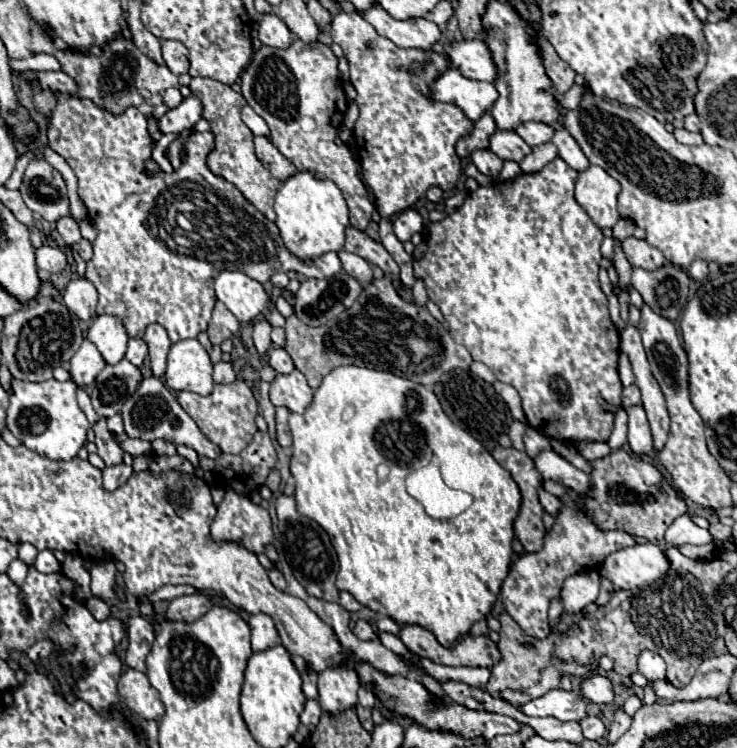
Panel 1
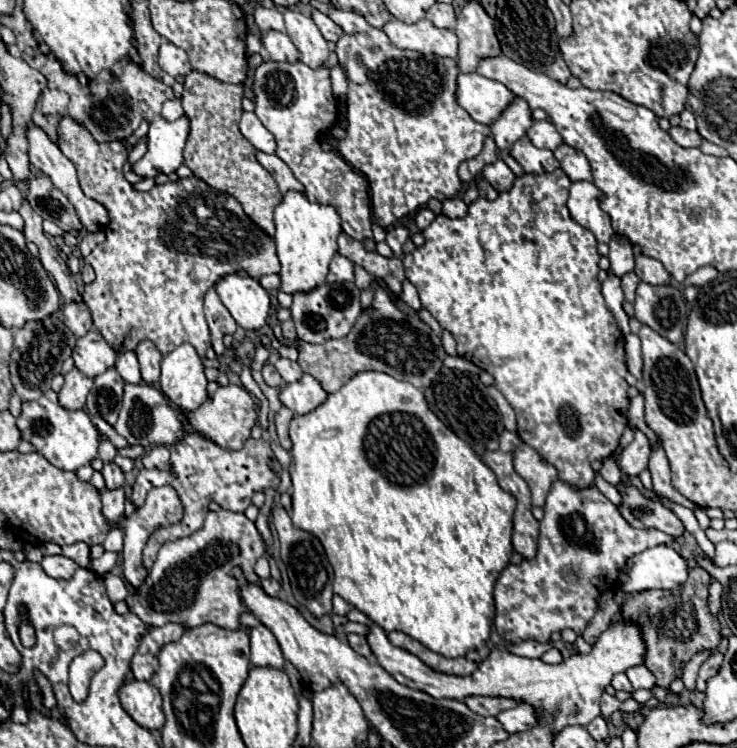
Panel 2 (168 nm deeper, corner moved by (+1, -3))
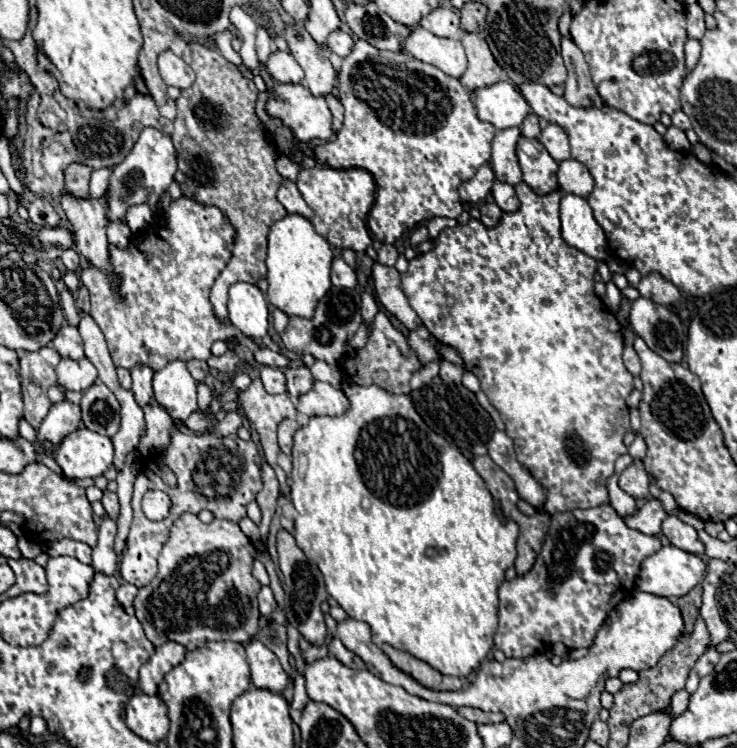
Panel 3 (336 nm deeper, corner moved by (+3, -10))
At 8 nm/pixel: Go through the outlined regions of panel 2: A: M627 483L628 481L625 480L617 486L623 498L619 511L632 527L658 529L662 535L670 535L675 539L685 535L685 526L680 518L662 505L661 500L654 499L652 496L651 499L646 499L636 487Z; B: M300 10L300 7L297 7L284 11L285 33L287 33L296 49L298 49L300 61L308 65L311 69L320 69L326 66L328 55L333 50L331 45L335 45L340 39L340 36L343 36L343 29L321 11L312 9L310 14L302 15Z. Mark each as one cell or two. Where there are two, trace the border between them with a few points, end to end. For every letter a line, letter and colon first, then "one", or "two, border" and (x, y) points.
A: one
B: two, border (310, 14), (319, 32), (330, 45)

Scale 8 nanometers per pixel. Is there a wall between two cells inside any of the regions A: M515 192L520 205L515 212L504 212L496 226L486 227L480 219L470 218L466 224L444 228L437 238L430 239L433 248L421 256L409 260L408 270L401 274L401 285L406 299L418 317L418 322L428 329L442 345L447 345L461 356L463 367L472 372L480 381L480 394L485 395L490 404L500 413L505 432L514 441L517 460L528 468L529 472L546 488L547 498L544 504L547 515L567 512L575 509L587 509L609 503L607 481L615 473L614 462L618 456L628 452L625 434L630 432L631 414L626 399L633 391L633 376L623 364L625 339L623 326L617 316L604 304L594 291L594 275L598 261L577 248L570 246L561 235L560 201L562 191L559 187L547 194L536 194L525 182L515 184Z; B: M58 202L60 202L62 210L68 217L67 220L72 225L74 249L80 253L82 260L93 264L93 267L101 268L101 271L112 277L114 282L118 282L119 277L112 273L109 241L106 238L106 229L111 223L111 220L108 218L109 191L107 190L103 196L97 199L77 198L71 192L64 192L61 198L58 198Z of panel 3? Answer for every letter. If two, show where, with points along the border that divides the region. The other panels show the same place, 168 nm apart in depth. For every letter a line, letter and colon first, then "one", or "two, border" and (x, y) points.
A: one
B: one

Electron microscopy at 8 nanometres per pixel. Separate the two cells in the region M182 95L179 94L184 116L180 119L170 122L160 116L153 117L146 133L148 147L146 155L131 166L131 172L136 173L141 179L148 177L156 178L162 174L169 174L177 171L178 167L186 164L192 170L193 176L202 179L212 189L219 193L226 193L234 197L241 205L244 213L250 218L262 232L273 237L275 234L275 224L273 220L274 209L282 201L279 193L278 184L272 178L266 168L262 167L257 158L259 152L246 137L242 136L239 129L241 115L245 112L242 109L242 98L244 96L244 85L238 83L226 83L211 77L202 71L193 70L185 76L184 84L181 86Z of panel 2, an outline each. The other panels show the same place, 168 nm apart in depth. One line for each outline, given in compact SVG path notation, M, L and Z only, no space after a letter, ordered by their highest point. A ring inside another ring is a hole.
M193 70L185 76L179 94L184 116L190 121L189 135L183 150L184 164L193 176L202 179L212 189L234 197L244 213L262 232L273 237L275 224L274 209L282 201L278 184L257 158L259 152L239 129L244 96L244 85L226 83L202 71Z
M160 116L153 117L150 121L150 126L146 133L148 147L146 155L131 166L131 172L136 173L141 179L148 177L156 178L162 174L169 174L177 171L180 165L184 164L183 150L186 144L186 139L189 135L190 121L188 117L180 117L180 119L170 122Z

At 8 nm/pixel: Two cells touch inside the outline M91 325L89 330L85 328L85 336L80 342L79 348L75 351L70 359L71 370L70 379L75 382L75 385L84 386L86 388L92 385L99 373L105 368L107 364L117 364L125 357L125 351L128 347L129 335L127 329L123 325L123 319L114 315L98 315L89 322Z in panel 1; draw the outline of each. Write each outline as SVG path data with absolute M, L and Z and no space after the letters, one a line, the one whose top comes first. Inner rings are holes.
M98 315L85 328L85 337L91 339L107 364L117 364L125 357L129 335L123 325L123 319L114 315Z
M85 336L83 341L80 342L79 348L75 351L75 355L71 357L70 363L70 379L75 382L75 385L86 388L92 385L92 382L96 380L99 373L107 365L95 344Z

